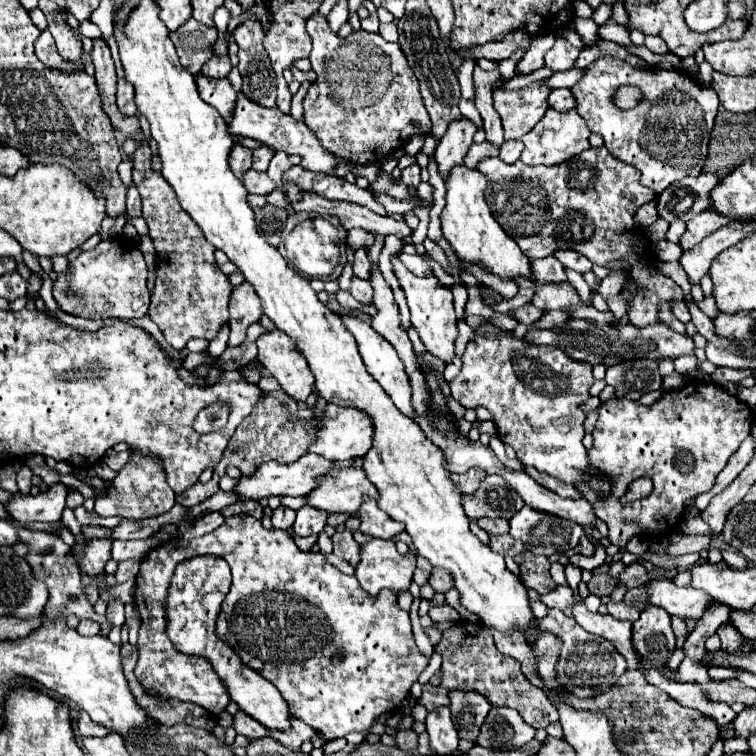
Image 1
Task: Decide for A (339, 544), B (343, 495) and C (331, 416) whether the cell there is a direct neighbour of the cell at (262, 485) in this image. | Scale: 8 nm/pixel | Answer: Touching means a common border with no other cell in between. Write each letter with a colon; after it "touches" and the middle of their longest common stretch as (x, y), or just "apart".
A: apart
B: touches (330, 473)
C: touches (333, 461)

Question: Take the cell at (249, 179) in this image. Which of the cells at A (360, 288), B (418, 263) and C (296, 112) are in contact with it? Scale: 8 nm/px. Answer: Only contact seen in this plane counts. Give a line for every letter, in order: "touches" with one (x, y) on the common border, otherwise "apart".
A: apart
B: apart
C: apart

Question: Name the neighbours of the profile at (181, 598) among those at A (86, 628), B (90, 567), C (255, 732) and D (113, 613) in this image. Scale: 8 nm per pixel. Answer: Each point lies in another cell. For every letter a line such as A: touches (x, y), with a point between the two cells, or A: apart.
A: apart
B: apart
C: touches (254, 718)
D: apart

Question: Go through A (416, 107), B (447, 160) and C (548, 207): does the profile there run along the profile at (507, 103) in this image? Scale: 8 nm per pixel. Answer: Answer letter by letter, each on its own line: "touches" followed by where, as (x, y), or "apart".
A: apart
B: apart
C: apart

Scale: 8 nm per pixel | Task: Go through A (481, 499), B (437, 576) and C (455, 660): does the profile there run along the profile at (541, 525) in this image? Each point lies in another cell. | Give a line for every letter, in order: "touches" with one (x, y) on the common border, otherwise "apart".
A: touches (516, 513)
B: apart
C: apart

